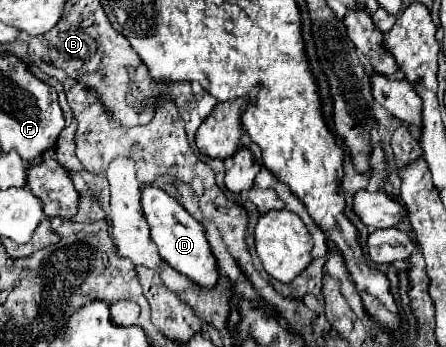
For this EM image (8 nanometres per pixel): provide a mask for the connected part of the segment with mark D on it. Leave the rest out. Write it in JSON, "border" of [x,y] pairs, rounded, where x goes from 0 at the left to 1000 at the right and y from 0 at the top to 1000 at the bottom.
{"border":[[[325,536],[316,548],[316,594],[339,663],[339,692],[352,703],[361,744],[437,818],[478,830],[487,818],[487,767],[482,738],[473,732],[473,709],[460,686],[455,651],[388,565],[348,536]]]}

